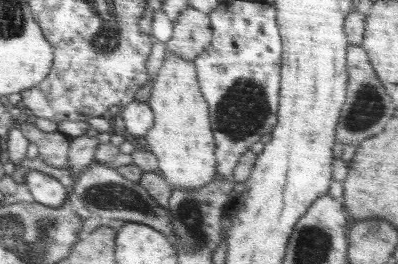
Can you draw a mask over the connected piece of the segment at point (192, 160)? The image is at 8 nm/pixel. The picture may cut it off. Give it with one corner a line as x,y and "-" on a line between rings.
167,53
153,80
149,107
154,113
153,125
141,140
142,146
158,159
157,173
175,188
195,191
211,183
217,173
215,140
209,119
209,106
200,90
199,74
192,61

